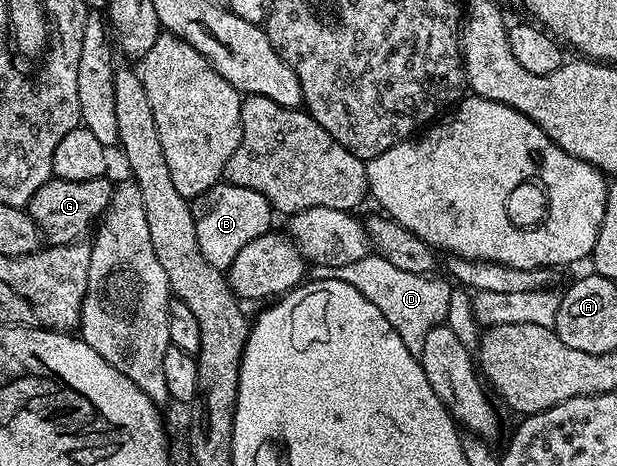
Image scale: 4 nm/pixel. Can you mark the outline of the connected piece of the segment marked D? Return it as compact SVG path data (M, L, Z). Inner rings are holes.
M379 255L363 257L358 259L358 263L346 263L346 267L335 269L334 275L342 283L350 283L350 287L362 291L362 295L366 295L382 315L386 315L386 323L398 331L402 343L406 343L406 351L414 355L422 351L426 331L445 324L453 286L447 280L439 281L439 276L413 275L411 271L394 267L394 263L386 263L386 259Z

